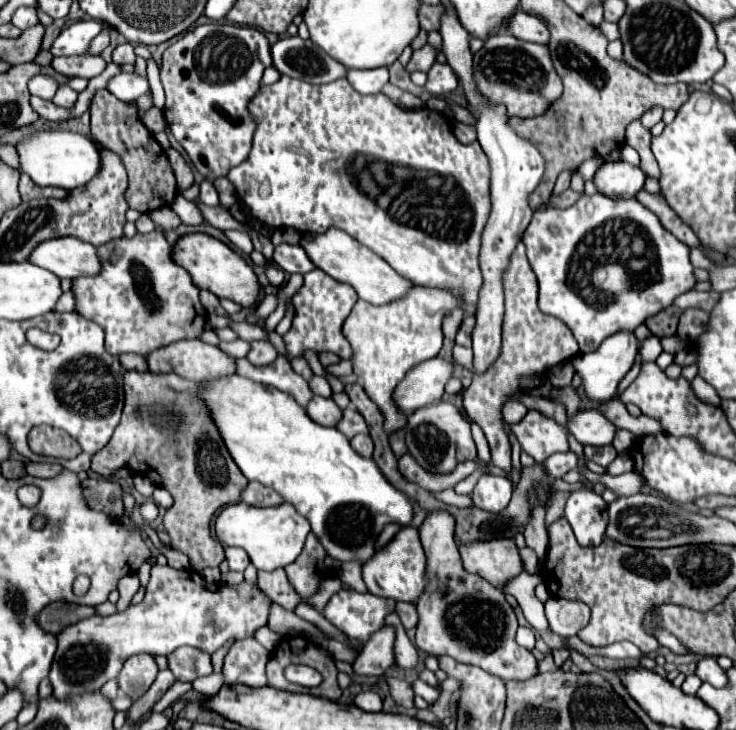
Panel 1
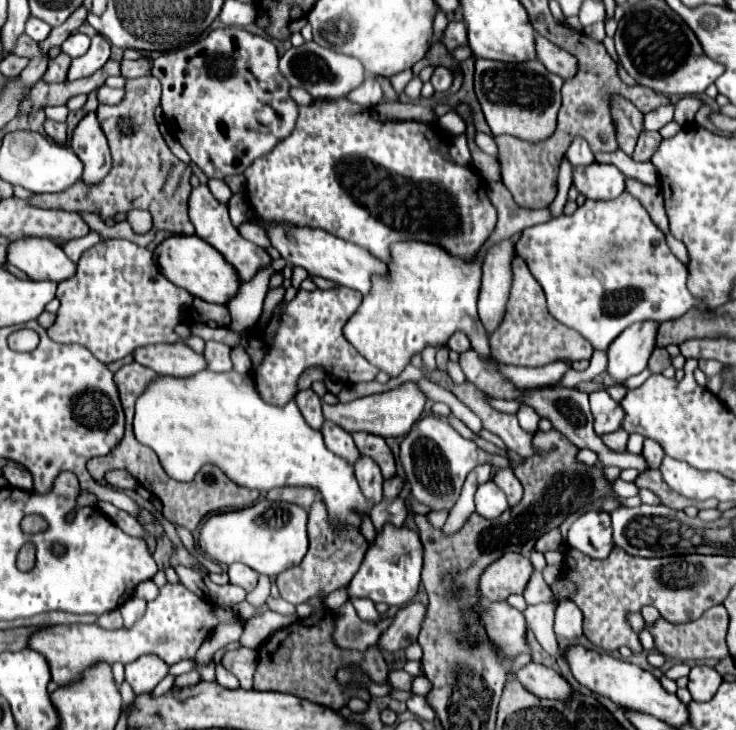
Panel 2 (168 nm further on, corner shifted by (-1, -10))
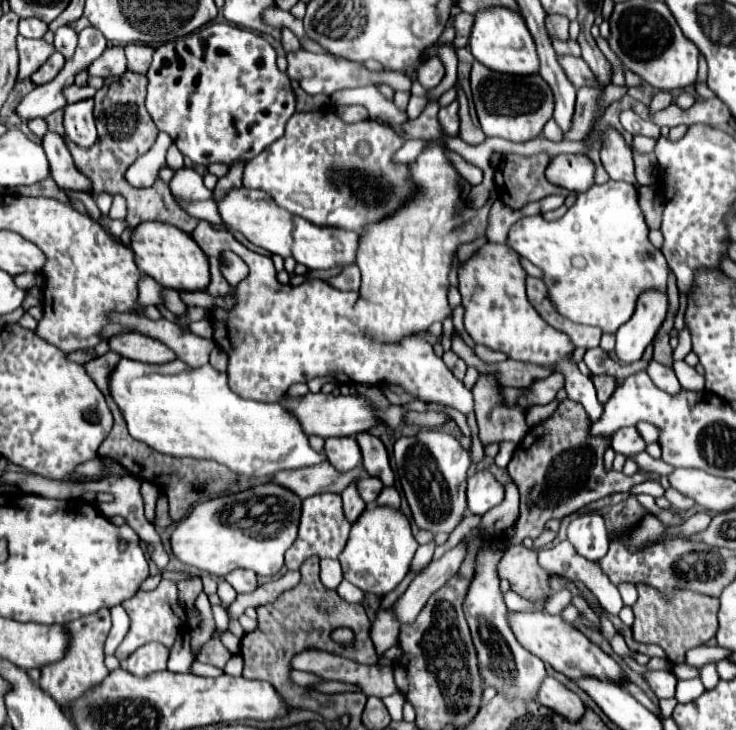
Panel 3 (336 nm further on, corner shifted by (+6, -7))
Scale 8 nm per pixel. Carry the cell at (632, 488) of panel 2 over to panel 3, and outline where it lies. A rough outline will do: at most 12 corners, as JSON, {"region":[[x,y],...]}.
{"region":[[646,481],[631,488],[630,494],[649,494],[654,498],[664,495],[658,482]]}

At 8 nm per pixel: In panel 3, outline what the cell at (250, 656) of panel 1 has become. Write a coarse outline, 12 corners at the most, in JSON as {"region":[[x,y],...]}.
{"region":[[219,639],[201,647],[197,661],[223,669],[231,653]]}

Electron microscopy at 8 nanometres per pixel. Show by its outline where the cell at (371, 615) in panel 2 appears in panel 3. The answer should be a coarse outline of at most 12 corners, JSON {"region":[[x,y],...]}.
{"region":[[349,581],[337,587],[339,597],[349,603],[363,603],[365,597],[359,587]]}

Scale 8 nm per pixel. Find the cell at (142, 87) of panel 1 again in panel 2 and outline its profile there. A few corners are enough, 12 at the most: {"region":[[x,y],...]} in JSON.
{"region":[[102,86],[96,92],[98,102],[118,104],[124,90]]}

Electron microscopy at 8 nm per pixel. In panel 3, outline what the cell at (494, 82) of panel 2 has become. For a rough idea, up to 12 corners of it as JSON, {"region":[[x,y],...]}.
{"region":[[475,61],[471,91],[487,137],[525,143],[553,117],[537,73]]}

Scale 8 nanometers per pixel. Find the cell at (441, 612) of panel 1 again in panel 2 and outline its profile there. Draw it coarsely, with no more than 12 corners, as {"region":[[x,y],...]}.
{"region":[[534,662],[518,670],[526,690],[544,700],[566,700],[570,684]]}

